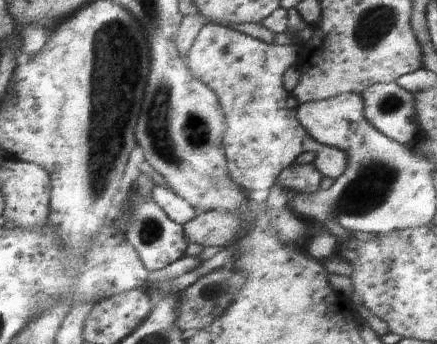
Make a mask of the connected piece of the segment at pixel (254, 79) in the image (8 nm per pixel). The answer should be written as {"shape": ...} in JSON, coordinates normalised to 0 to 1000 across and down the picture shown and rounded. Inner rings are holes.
{"shape":[[[476,67],[458,87],[428,157],[426,180],[437,218],[471,244],[471,253],[478,253],[499,285],[515,343],[510,433],[524,480],[524,512],[533,535],[549,549],[565,555],[622,549],[634,529],[638,503],[673,474],[686,448],[700,442],[723,445],[719,483],[737,506],[737,515],[769,523],[794,494],[794,456],[783,436],[730,419],[684,360],[677,331],[684,299],[648,250],[650,215],[680,189],[684,140],[686,131],[675,122],[650,134],[613,131],[531,84],[526,76]]]}

